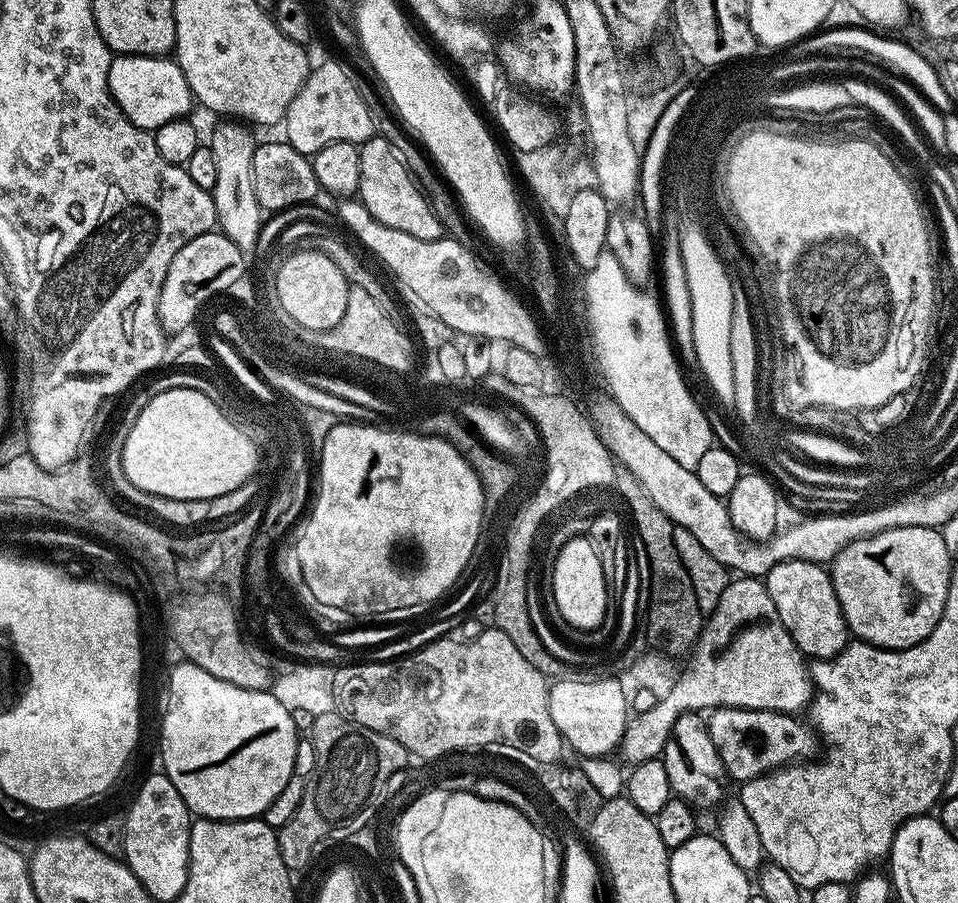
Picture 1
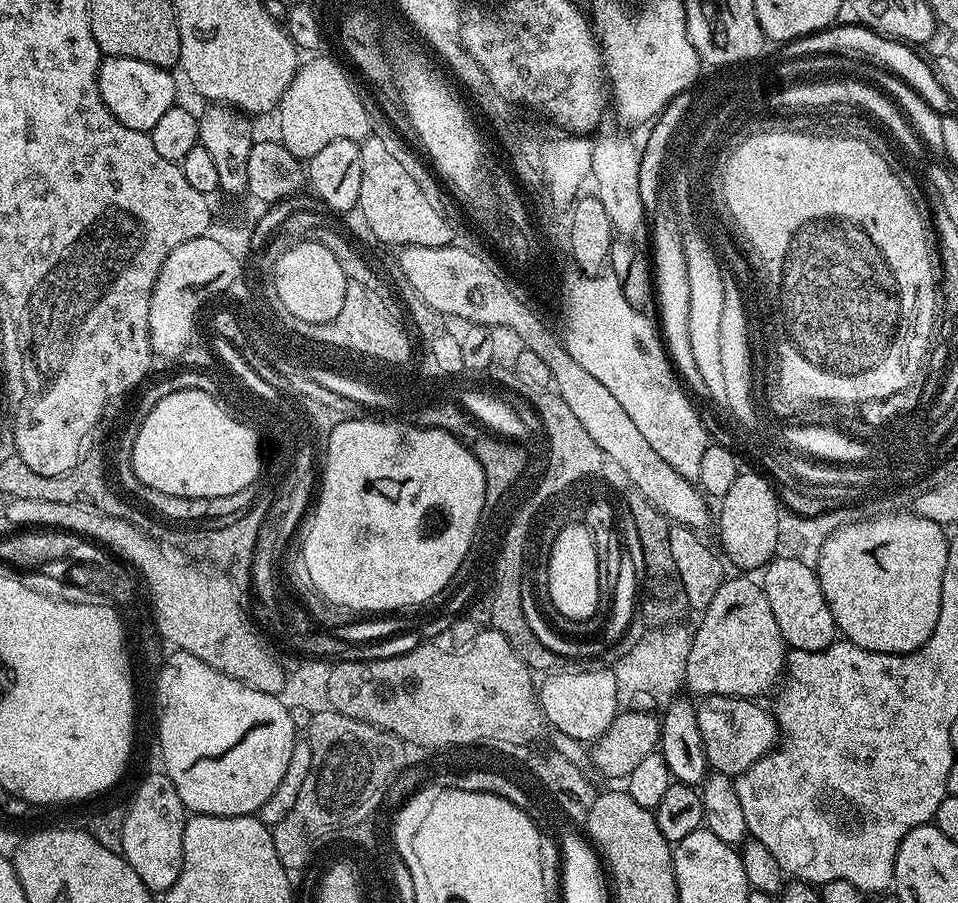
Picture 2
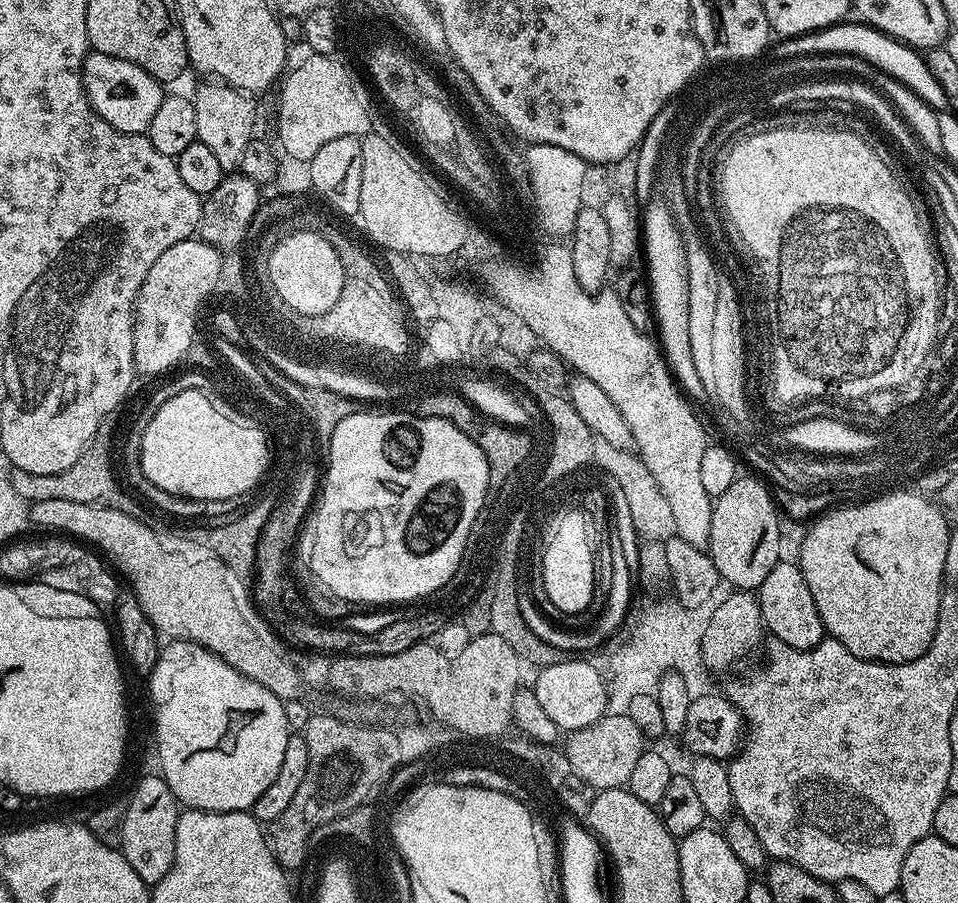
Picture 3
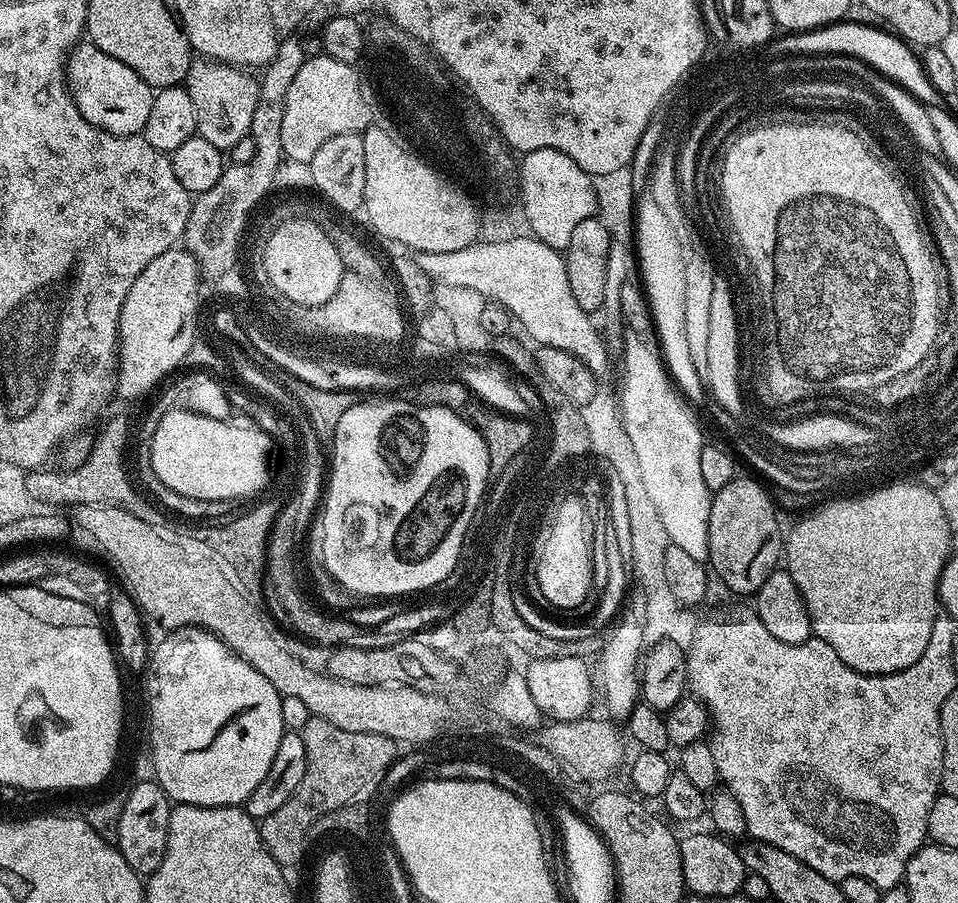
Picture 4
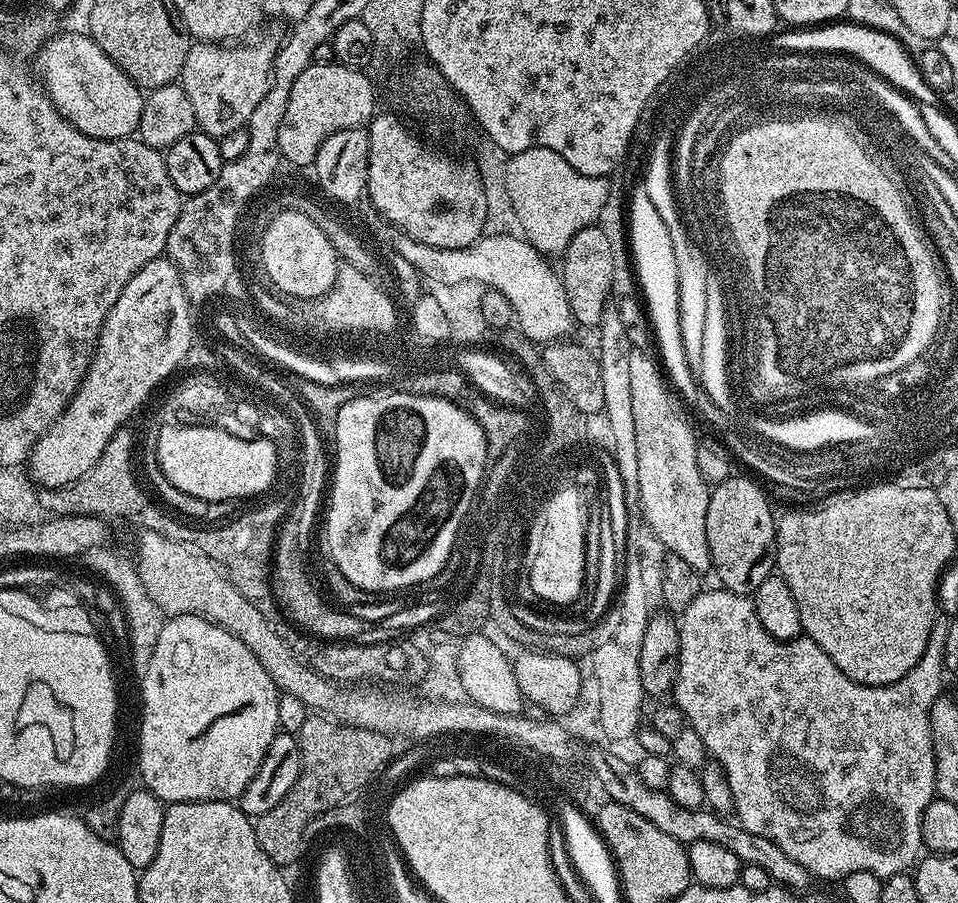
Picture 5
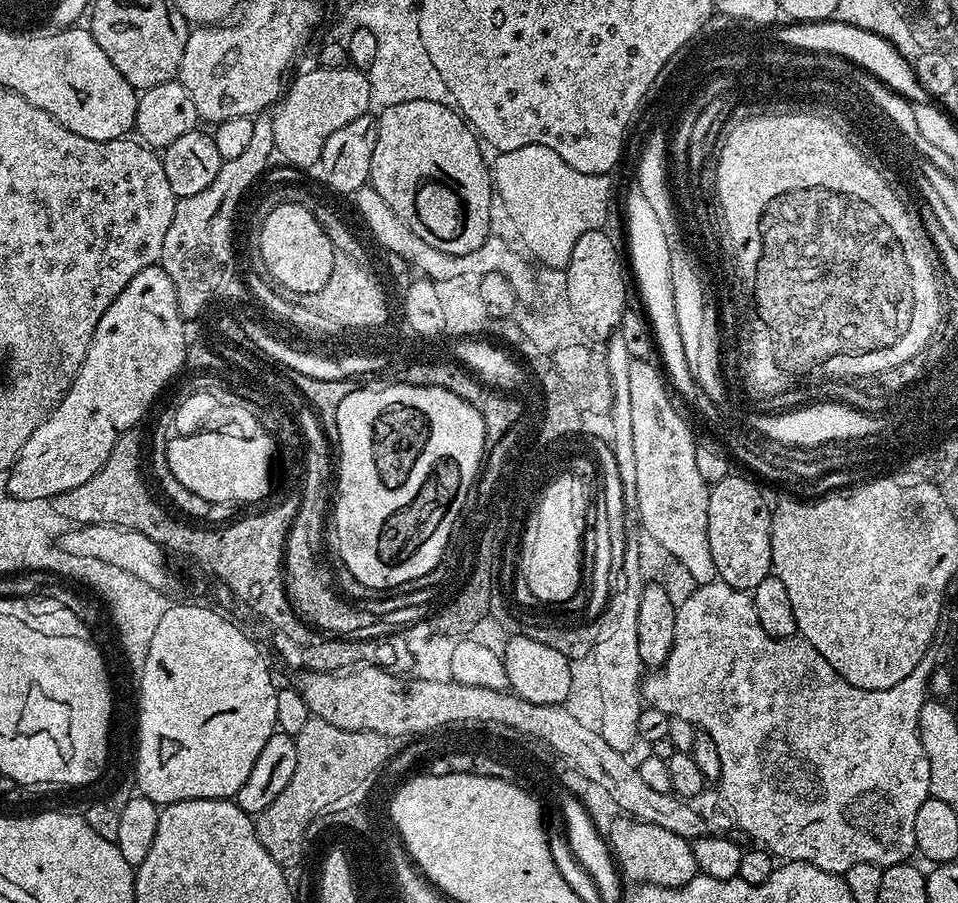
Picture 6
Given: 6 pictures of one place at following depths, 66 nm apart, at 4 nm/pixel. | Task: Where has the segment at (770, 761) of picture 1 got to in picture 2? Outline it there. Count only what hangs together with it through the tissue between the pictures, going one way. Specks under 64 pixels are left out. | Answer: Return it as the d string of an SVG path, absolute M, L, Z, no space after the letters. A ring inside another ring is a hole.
M710 696L699 701L698 734L702 734L709 769L735 778L777 747L781 734L775 715L756 704L759 703L755 699L736 696Z

